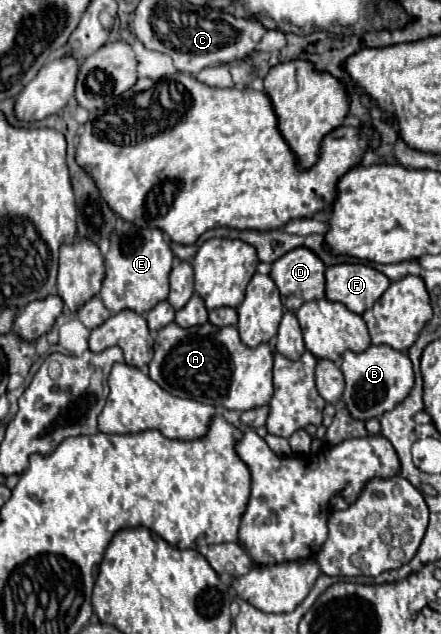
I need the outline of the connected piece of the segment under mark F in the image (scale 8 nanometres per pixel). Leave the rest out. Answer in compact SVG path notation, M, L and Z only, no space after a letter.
M340 263L326 269L326 297L362 315L388 289L390 279L364 263Z

